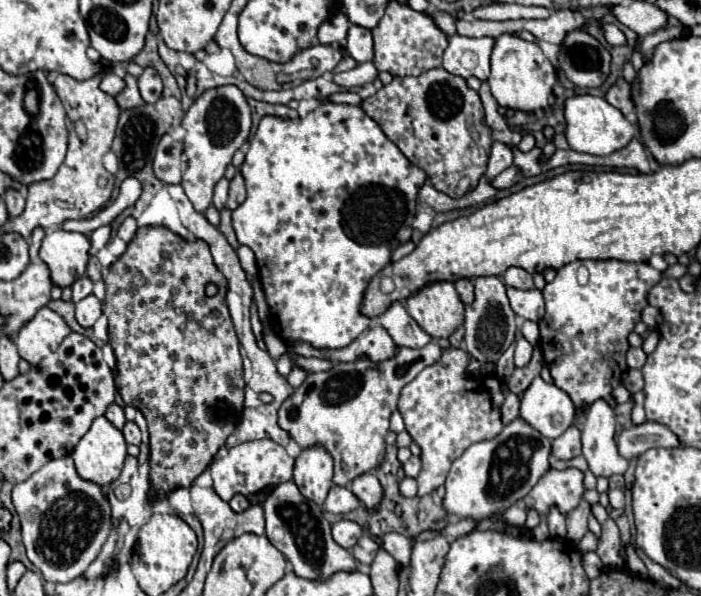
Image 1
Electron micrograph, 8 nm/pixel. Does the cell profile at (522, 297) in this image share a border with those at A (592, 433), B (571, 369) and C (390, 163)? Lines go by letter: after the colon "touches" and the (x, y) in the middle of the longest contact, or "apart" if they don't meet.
A: apart
B: touches (543, 307)
C: apart

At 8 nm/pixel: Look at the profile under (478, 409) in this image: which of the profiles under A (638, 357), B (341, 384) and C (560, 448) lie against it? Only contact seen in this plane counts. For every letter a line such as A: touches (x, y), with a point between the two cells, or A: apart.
A: apart
B: touches (416, 376)
C: apart

